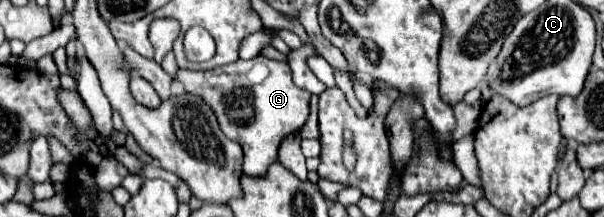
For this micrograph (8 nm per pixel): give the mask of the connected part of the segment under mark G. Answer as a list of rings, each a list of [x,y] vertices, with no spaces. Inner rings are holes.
[[[263,55],[251,61],[239,59],[211,71],[177,71],[175,77],[185,85],[185,91],[203,97],[213,107],[223,133],[243,147],[243,173],[247,177],[265,175],[269,165],[277,161],[281,141],[287,135],[297,133],[309,117],[311,93],[293,83],[287,63],[267,59]],[[255,63],[265,63],[269,67],[269,75],[261,83],[251,83],[247,79],[247,71]]]

